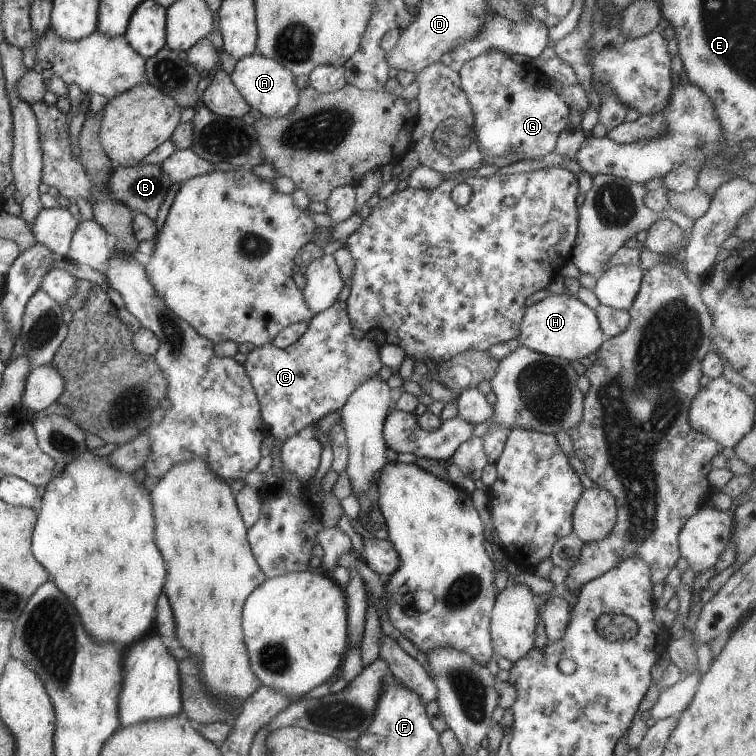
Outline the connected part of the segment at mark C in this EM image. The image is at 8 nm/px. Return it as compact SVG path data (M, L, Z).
M337 300L330 308L316 313L309 320L308 330L294 344L281 349L268 343L247 354L243 365L260 403L267 433L285 441L296 433L310 430L310 426L329 412L340 410L360 384L378 373L383 366L380 361L380 346L364 338L356 340L352 335L352 328L347 303Z

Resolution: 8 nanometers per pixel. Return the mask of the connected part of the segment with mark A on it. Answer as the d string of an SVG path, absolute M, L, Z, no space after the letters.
M255 52L241 58L231 73L232 82L242 94L244 100L264 116L272 118L280 118L288 114L298 104L301 90L295 83L295 78L290 70L284 68L276 60Z

